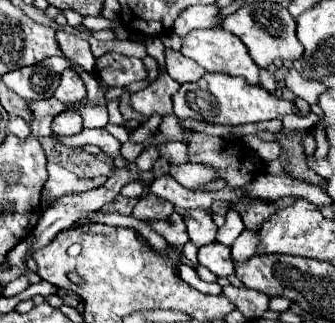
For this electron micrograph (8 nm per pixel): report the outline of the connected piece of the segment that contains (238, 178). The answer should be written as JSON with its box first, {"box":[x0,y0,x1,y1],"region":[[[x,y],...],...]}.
{"box":[187,133,265,189],"region":[[[189,133],[187,139],[189,149],[189,163],[201,163],[217,171],[217,177],[221,177],[229,189],[245,189],[257,175],[265,173],[265,163],[259,155],[241,141],[241,139],[223,139],[223,137],[211,137],[205,133]]]}

